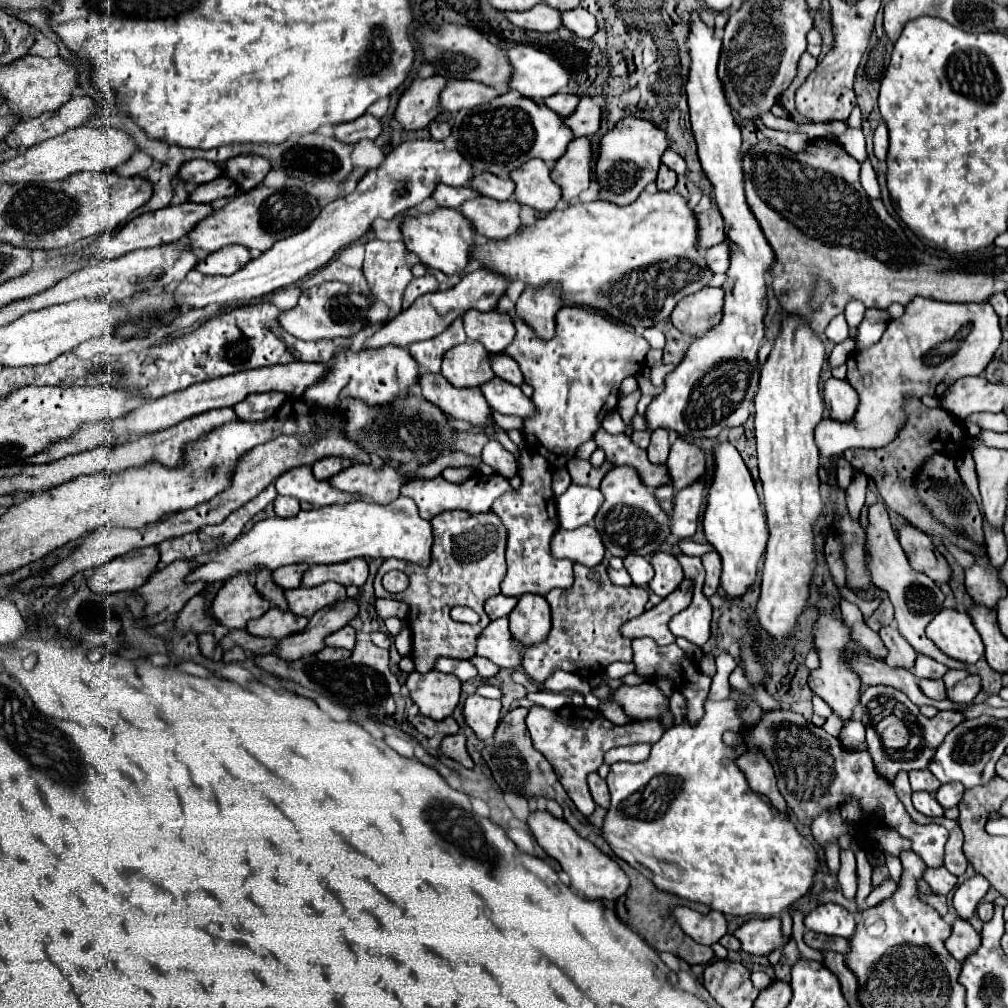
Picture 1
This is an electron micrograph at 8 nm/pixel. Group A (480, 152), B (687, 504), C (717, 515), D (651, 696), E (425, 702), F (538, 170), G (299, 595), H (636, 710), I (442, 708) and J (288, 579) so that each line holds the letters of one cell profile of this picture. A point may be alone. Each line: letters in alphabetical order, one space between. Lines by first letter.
A
B
C
D H
E I
F
G
J

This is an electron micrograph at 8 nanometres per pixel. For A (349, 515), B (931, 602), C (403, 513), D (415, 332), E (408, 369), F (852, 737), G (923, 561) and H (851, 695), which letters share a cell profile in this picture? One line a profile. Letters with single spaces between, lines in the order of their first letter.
A C
B
D
E
F
G
H

